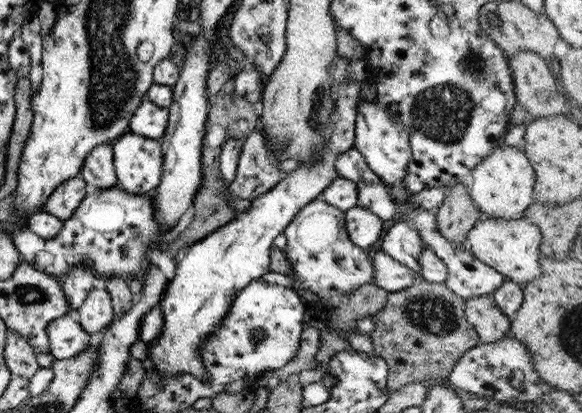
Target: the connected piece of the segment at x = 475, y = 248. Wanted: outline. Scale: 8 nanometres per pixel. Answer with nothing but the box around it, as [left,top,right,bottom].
[468,213,543,289]

